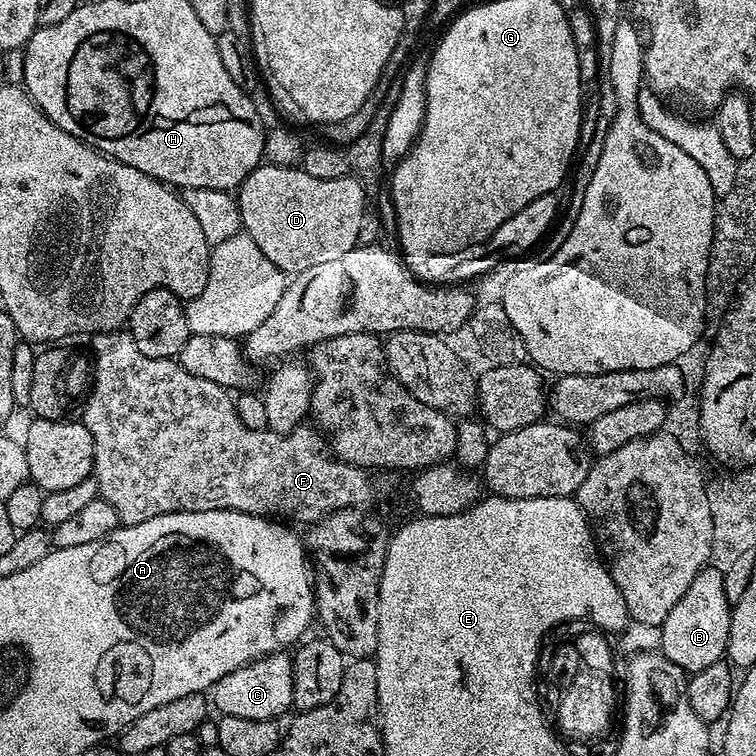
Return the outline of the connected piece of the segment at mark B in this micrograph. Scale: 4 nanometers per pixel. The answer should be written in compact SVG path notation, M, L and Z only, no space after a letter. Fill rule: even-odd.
M714 566L704 568L663 620L660 651L685 672L701 672L719 663L727 653L731 604L726 598L723 573Z

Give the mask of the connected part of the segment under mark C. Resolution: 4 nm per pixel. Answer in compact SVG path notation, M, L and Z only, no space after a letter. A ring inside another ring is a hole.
M281 650L271 656L263 656L260 660L226 674L210 689L210 704L217 708L220 716L233 716L234 718L254 718L255 720L279 721L284 711L292 708L292 656L287 651Z

